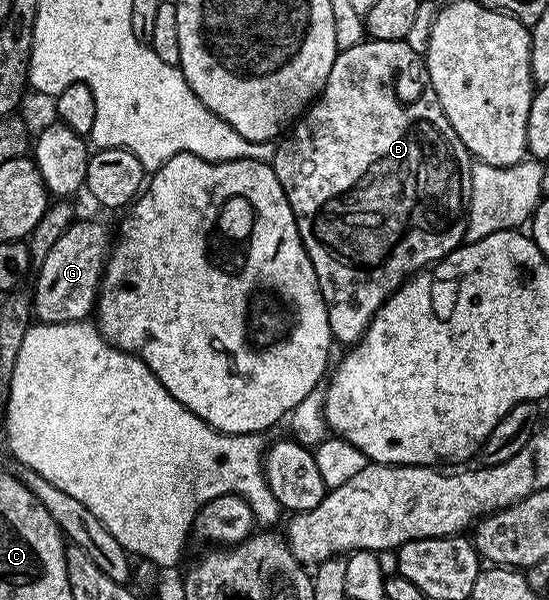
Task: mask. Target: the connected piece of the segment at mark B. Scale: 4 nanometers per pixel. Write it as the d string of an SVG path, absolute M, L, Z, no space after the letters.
M368 38L353 45L352 48L340 51L333 61L333 69L329 69L329 81L325 81L323 94L295 120L290 130L278 140L275 148L273 166L277 173L277 181L281 181L281 189L287 194L287 200L293 209L293 217L297 221L299 236L305 245L309 261L313 261L319 292L325 301L329 317L332 340L344 345L358 343L371 324L371 318L375 316L377 309L402 283L418 275L420 271L440 263L446 255L463 246L467 237L467 210L471 196L473 157L465 149L461 137L457 137L453 125L449 125L449 117L445 117L437 101L437 93L431 84L424 56L420 52L418 55L409 44L410 42L401 39L377 41Z

